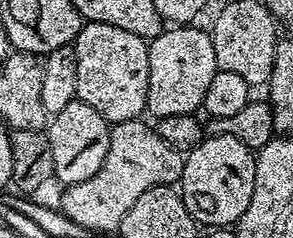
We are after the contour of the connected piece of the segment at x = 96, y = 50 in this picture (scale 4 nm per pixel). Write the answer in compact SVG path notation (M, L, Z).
M86 21L72 46L76 53L76 97L81 103L92 105L111 125L137 119L146 111L150 52L147 40L117 25Z

